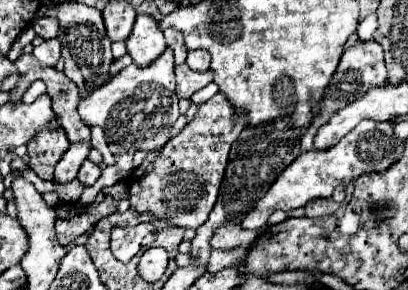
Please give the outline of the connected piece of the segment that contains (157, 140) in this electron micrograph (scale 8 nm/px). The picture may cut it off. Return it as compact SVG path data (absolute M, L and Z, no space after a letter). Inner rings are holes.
M165 50L153 66L141 70L137 64L131 64L117 72L103 86L93 88L87 96L79 100L77 112L87 126L99 126L105 132L109 150L115 156L113 172L129 174L133 170L133 154L137 150L149 152L159 150L171 134L173 124L179 118L179 98L175 94L175 74L173 74L173 52Z

